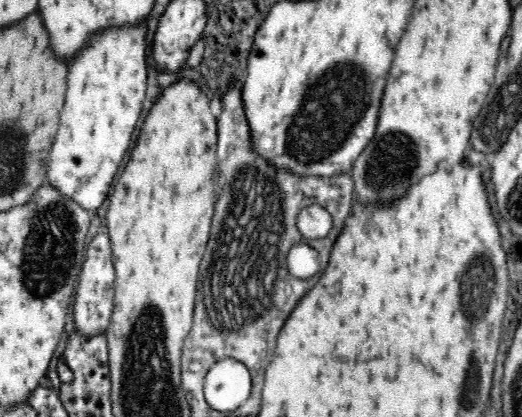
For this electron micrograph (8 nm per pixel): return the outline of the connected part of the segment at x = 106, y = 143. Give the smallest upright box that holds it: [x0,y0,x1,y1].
[46,18,149,214]

